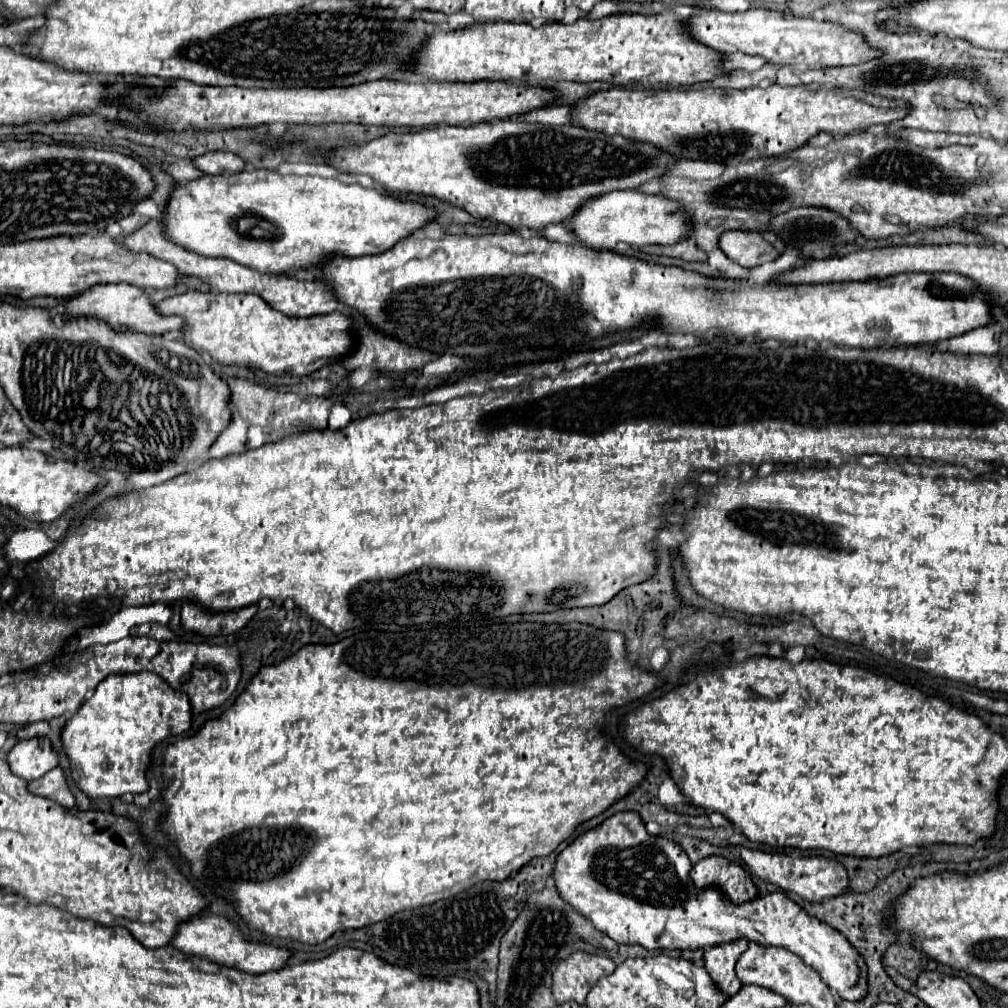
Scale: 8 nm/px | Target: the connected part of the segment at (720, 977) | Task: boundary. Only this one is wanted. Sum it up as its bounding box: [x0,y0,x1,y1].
[705,939,747,997]

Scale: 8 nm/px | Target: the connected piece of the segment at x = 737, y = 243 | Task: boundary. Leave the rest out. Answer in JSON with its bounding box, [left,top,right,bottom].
[719,231,779,269]

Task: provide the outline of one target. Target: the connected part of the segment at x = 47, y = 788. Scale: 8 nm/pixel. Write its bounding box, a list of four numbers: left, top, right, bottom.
[29,767,75,807]

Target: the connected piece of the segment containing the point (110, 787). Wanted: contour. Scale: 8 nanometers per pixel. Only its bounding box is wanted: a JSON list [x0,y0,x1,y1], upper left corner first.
[63,673,191,797]

